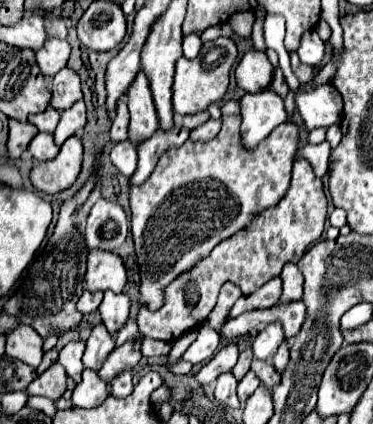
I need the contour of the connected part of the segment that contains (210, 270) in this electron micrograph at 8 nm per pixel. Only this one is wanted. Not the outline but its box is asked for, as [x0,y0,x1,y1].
[139,160,327,342]

